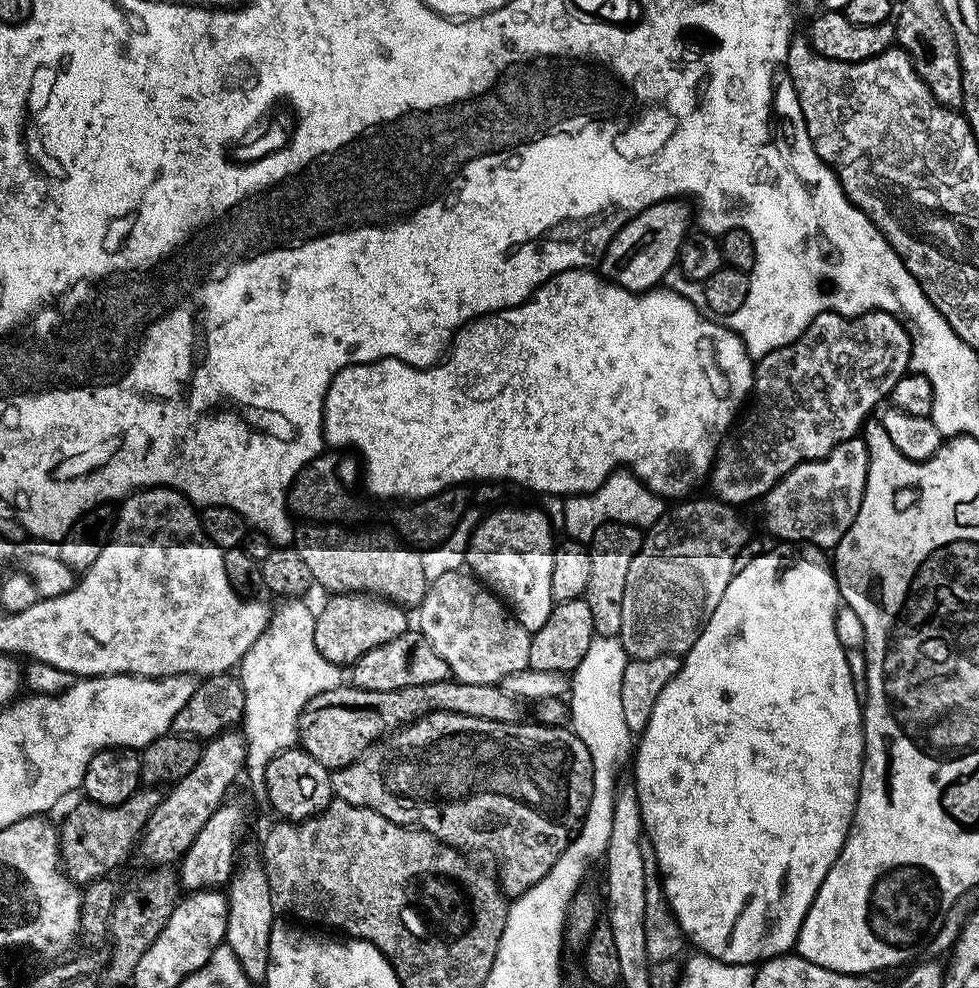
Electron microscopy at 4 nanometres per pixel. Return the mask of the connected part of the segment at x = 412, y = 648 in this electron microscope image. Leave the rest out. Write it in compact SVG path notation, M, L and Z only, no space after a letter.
M419 630L403 632L391 642L382 642L382 646L374 646L374 650L366 650L366 654L362 654L362 658L358 658L356 663L351 665L350 672L352 672L351 687L375 692L426 686L447 680L450 676L446 662L442 662L442 658L434 654L430 642L426 642L426 638Z

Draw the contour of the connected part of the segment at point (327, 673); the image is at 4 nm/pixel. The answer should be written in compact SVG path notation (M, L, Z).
M300 598L285 599L281 603L284 605L271 613L266 630L258 642L250 646L238 665L238 679L245 691L242 733L247 748L243 771L261 802L268 798L264 779L270 758L297 747L302 710L318 694L339 688L342 684L341 665L331 664L322 658L322 654L318 654L318 646L314 646L316 612L304 603Z

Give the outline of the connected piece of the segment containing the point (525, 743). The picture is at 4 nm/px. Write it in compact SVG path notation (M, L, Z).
M427 712L420 719L412 721L411 724L403 725L399 730L387 735L383 740L377 740L371 748L365 750L353 764L347 764L345 768L337 768L332 772L332 795L335 799L345 800L354 806L362 806L374 810L378 814L382 814L382 818L390 818L390 822L395 824L407 824L415 826L423 831L428 832L434 838L438 838L443 844L449 844L451 848L458 848L465 853L473 854L472 852L489 852L494 859L500 863L500 872L498 871L498 879L500 888L504 892L505 897L515 898L521 896L526 890L530 890L530 886L534 886L542 878L546 878L546 874L550 870L550 866L554 866L554 862L558 862L558 858L562 854L562 850L566 850L569 840L572 839L574 833L579 829L581 820L584 819L586 810L590 806L590 798L594 790L594 774L592 773L592 763L590 762L590 750L586 750L586 746L582 746L582 738L578 738L576 733L568 726L553 726L551 724L541 724L539 722L521 722L519 724L507 724L506 722L486 722L482 718L470 718L466 714L454 714L453 712Z

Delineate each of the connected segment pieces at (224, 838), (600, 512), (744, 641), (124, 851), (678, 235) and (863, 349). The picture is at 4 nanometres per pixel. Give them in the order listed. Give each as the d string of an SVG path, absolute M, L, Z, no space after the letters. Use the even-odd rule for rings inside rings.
M225 802L218 810L214 810L214 814L206 818L206 826L198 830L198 838L194 838L194 842L178 861L181 889L188 894L223 889L234 875L234 869L237 867L236 843L243 838L247 828L248 812L242 805Z
M618 468L608 476L598 490L569 496L564 500L562 530L565 530L564 534L576 543L588 544L603 524L632 524L641 530L646 530L655 525L665 511L666 502L663 497L650 491L628 469Z
M780 542L775 545L777 548L769 547L761 556L754 558L746 570L732 573L730 586L726 586L726 594L722 594L722 602L718 602L718 607L714 614L706 622L702 634L698 634L698 642L688 652L685 652L678 674L666 682L662 694L654 702L654 711L650 713L650 722L646 730L639 737L638 743L634 748L634 760L636 765L632 768L631 779L636 786L638 802L642 810L642 822L644 823L644 834L654 846L656 861L660 867L660 875L664 885L664 897L667 898L669 906L672 908L674 918L678 926L684 931L685 937L690 941L693 949L699 950L705 956L712 956L716 960L721 960L727 964L750 964L759 965L765 960L773 960L775 956L783 956L791 953L797 947L800 939L800 927L834 862L840 857L842 846L848 840L848 831L854 818L854 810L858 802L858 790L860 789L860 777L864 775L864 713L862 711L862 698L855 693L854 678L851 677L850 666L847 665L846 650L838 642L838 634L834 631L834 614L841 606L840 587L836 585L836 574L833 565L830 563L823 551L815 548L812 544L802 544L799 542Z
M156 786L141 787L126 802L121 804L94 804L83 802L77 808L72 808L68 812L68 817L64 821L59 821L58 831L60 834L60 859L63 867L66 869L66 875L73 884L83 886L97 880L103 876L115 873L115 868L127 858L137 847L138 841L144 834L144 827L154 814L154 810L160 804L162 792Z
M679 199L663 200L646 210L642 210L632 220L626 221L616 231L616 237L608 243L608 249L604 251L604 257L598 262L599 271L604 279L631 292L649 292L652 288L657 287L663 281L660 279L671 268L673 271L677 267L680 258L680 247L684 239L690 234L690 227L688 228L688 208L684 204L687 203L681 202Z
M823 312L814 318L814 322L810 322L810 326L803 334L797 338L793 344L782 346L778 350L774 350L770 354L766 354L754 368L754 401L756 400L756 412L752 412L748 416L748 421L744 424L744 429L740 432L740 440L732 440L733 438L725 438L720 443L720 448L716 452L716 460L712 463L712 471L710 473L710 481L712 480L711 495L717 500L721 500L723 504L731 504L733 506L741 506L740 504L748 504L751 500L759 501L778 481L786 474L790 474L790 470L794 470L799 464L804 464L807 460L821 460L826 454L830 454L830 450L834 450L842 442L853 439L863 429L864 421L873 415L872 412L876 408L876 404L883 405L889 399L894 390L894 382L898 382L898 378L902 378L909 371L908 363L910 362L910 354L912 353L912 340L908 336L908 332L896 317L890 315L889 312L864 312L861 316L840 316L836 312ZM883 356L896 356L892 368L876 368L876 360L880 360Z

